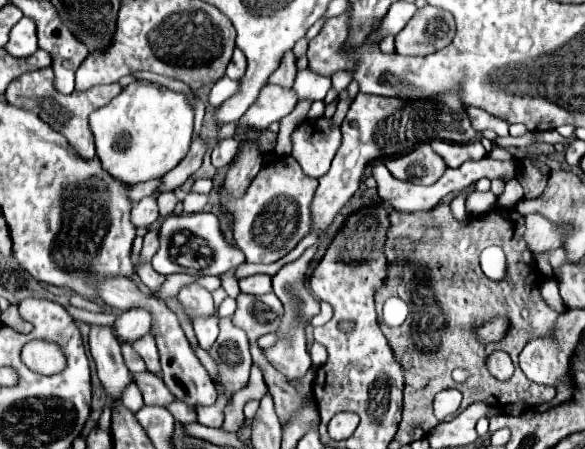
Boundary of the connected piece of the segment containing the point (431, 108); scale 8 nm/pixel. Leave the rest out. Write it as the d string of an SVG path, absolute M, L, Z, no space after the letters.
M448 90L424 100L382 98L382 96L368 96L360 92L350 104L350 110L340 130L342 130L342 144L332 160L332 168L328 170L328 174L324 174L318 180L320 186L312 202L312 212L314 212L312 230L320 230L320 232L326 230L332 218L358 190L366 164L382 158L384 154L386 158L390 158L400 152L410 152L414 148L414 138L416 138L416 144L422 144L434 138L466 144L478 138L478 132L470 124L466 106L458 90Z

